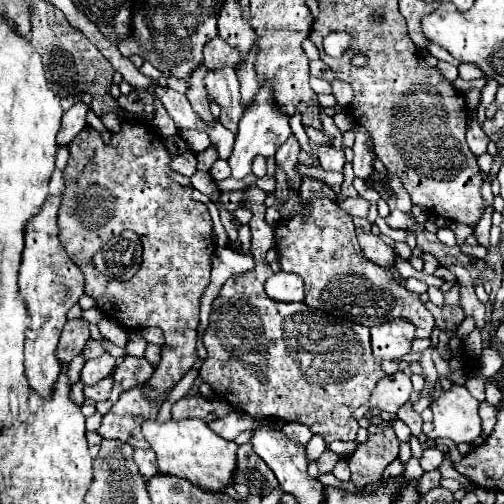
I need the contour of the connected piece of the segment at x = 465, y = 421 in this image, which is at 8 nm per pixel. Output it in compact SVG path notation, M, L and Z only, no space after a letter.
M452 386L432 402L434 430L430 438L448 438L454 444L472 444L482 434L482 420L478 414L478 400L466 386Z

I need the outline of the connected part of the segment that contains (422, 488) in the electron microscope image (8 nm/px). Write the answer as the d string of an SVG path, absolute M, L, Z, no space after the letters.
M434 470L434 472L426 472L426 474L418 480L418 492L424 494L424 492L436 488L436 486L440 484L440 478L442 478L442 476L440 476L438 470Z

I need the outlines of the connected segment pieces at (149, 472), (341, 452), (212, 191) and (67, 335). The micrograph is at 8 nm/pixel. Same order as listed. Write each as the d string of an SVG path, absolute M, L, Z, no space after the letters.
M136 448L136 450L134 450L134 462L138 464L140 472L142 472L144 476L148 476L148 478L152 478L154 474L158 474L156 452L154 452L152 448L148 448L148 450L140 450L140 448Z
M334 440L330 446L328 446L332 452L336 452L338 456L342 458L348 458L352 454L352 450L356 448L356 442L340 442L340 440Z
M196 172L196 174L190 178L190 182L192 182L192 186L194 186L196 190L200 190L202 194L206 194L212 202L218 202L220 190L218 190L216 182L212 180L212 176L210 176L208 172Z
M86 318L68 320L56 350L56 356L60 358L60 362L70 362L74 356L78 356L84 350L84 344L88 342L88 338L90 338L90 330L88 330Z

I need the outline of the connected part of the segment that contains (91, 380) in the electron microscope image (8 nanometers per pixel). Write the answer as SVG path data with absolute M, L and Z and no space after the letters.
M102 354L98 358L92 358L84 364L82 368L82 376L80 380L86 384L86 386L92 386L96 382L100 382L102 378L106 378L114 368L114 358L110 354Z

